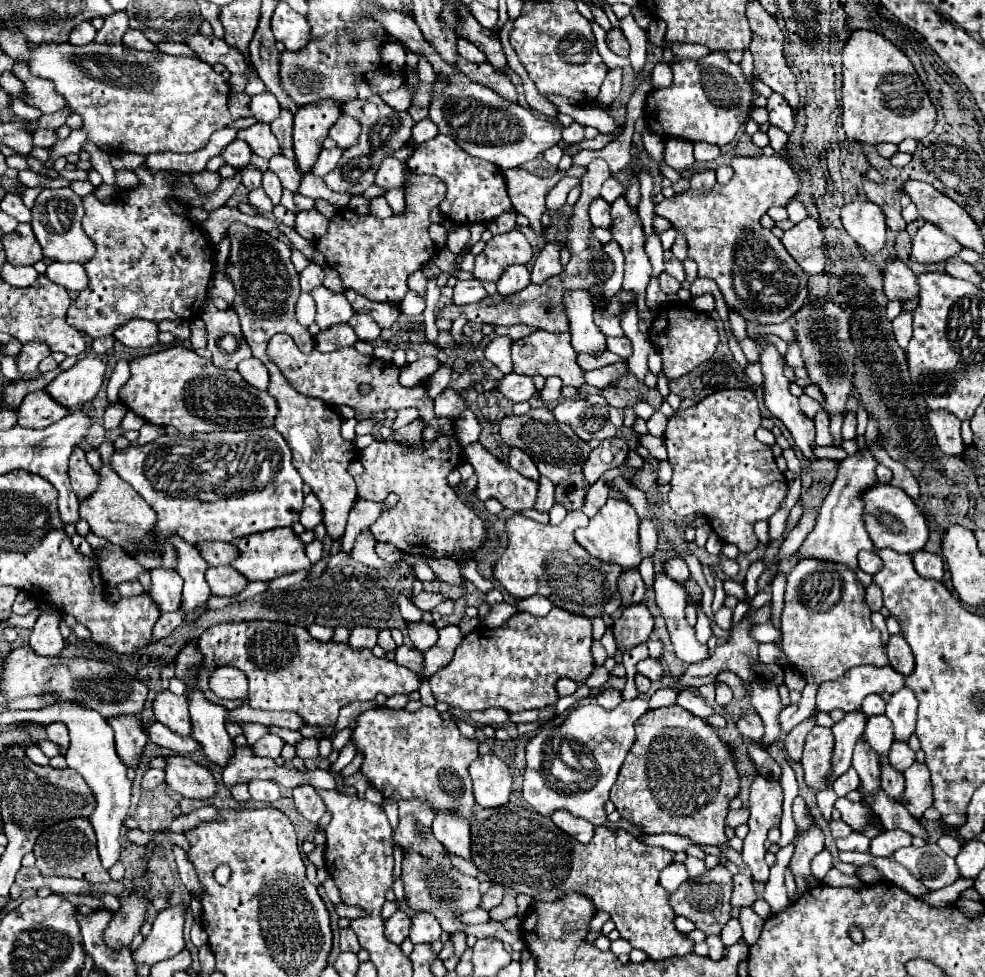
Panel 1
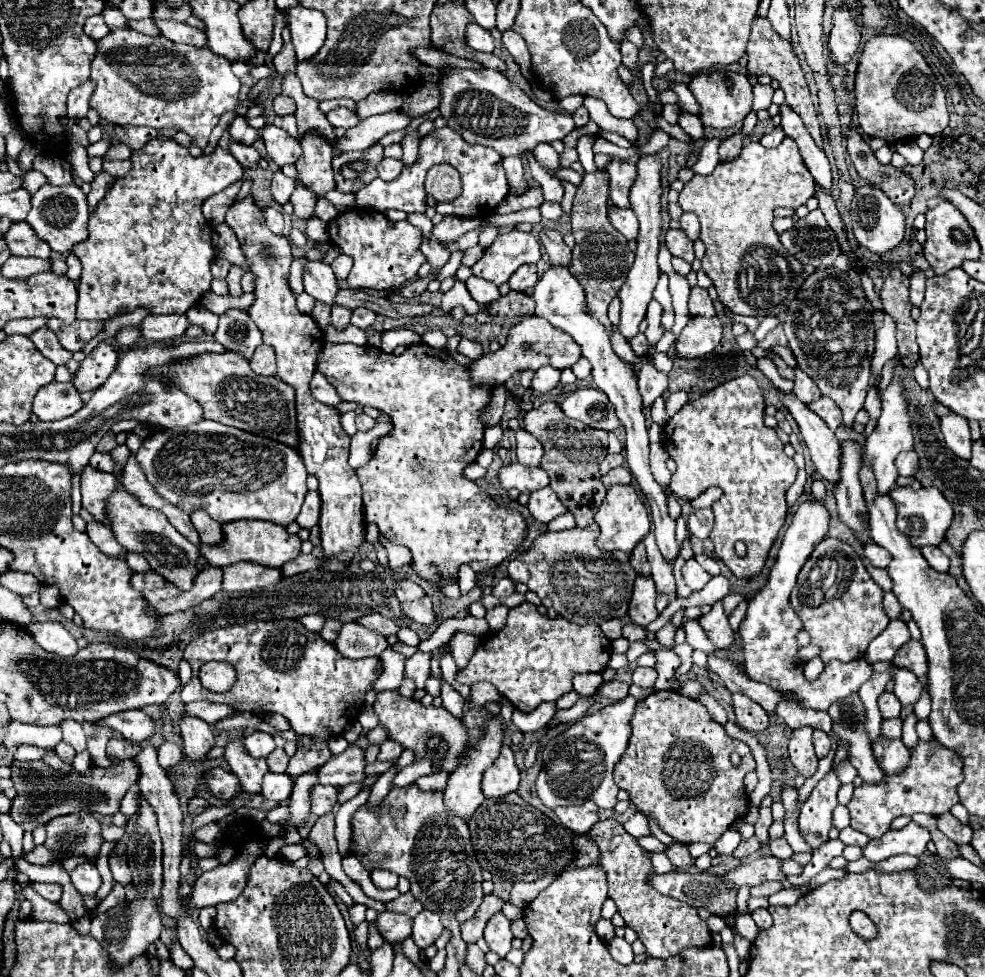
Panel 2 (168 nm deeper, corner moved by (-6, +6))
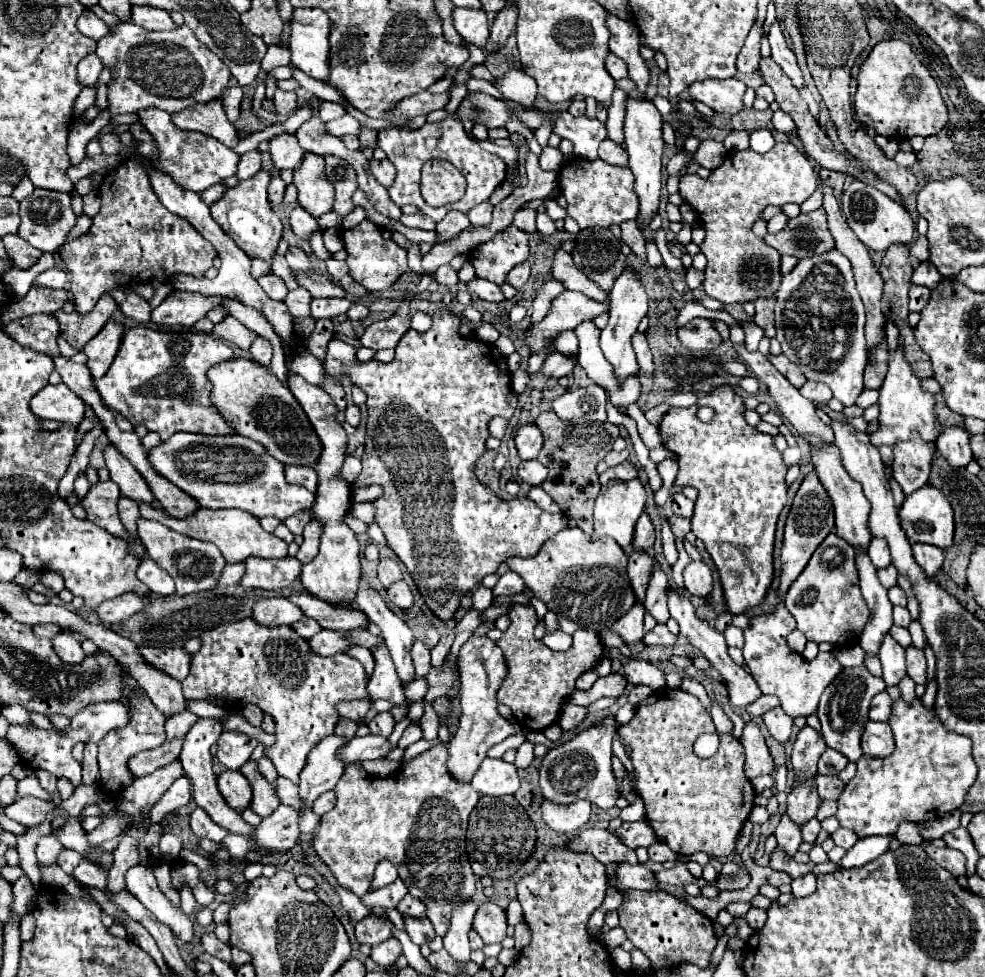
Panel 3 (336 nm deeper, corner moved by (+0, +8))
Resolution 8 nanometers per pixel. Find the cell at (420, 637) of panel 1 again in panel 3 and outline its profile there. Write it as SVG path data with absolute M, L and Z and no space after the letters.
M404 580L400 584L392 584L392 588L388 588L386 592L388 592L388 600L402 610L408 610L414 604L414 596Z

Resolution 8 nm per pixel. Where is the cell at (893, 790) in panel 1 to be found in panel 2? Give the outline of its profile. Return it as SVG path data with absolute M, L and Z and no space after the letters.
M880 734L878 742L872 742L872 750L874 750L874 758L878 766L890 776L904 770L906 762L910 760L910 750L900 738L894 740L894 738L886 738L884 734Z

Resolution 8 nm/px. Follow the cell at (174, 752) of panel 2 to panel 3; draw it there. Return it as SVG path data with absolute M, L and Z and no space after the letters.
M180 712L176 716L166 718L166 740L174 740L174 738L184 738L188 728L192 728L192 724L198 720L196 714L192 712Z

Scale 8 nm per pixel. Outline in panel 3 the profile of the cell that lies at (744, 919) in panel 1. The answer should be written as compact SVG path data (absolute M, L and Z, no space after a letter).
M750 908L748 914L746 914L746 922L750 924L752 930L760 930L766 922L766 910L762 908Z

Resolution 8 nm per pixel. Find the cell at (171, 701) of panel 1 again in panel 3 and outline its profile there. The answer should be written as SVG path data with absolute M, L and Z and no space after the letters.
M200 718L200 720L190 728L190 732L184 736L184 746L182 746L182 752L180 752L180 762L182 762L182 766L184 766L186 776L188 776L190 782L192 782L192 796L194 796L196 804L198 804L200 808L204 808L204 810L210 814L210 818L212 818L214 822L218 822L220 826L228 828L228 830L234 832L234 834L252 832L254 828L250 828L250 826L240 818L240 814L238 814L236 810L232 810L232 808L224 802L224 798L220 796L220 792L218 792L218 788L216 788L216 774L212 772L210 746L218 742L220 734L222 734L222 726L220 726L216 720L212 720L212 718Z

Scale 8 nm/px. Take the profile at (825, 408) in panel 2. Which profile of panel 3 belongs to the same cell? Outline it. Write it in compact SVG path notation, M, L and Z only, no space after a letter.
M806 382L802 388L800 388L802 396L808 398L810 402L816 402L818 408L822 406L828 406L828 402L832 400L832 390L826 386L826 384L820 384L820 382Z

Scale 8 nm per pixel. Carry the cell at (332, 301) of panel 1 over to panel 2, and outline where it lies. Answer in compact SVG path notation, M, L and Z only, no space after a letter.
M306 260L302 278L304 278L304 292L314 296L316 300L334 304L338 284L336 284L336 276L328 264L324 264L322 260Z

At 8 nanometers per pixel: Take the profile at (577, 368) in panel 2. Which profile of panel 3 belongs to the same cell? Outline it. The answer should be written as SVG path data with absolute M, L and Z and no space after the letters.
M572 330L562 332L562 334L556 338L556 348L558 348L558 352L564 354L564 356L576 356L576 352L578 352L576 334L574 334Z

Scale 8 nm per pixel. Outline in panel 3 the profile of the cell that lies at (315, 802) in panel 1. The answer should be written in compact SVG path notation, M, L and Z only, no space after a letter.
M324 792L324 794L320 794L320 796L316 798L316 802L314 802L314 806L312 806L312 812L314 812L316 816L324 816L324 814L332 808L332 804L336 804L336 794L334 794L334 792Z

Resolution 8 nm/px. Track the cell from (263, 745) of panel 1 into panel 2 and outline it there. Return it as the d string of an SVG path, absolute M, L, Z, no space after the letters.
M254 732L250 736L242 736L240 742L242 742L246 754L250 754L252 758L266 758L276 748L272 736L266 732Z

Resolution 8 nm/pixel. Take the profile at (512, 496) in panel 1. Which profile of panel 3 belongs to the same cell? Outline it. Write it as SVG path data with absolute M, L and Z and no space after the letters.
M538 460L520 462L518 476L520 476L522 482L526 482L530 486L540 486L546 480L546 476L548 476L548 468L544 468Z

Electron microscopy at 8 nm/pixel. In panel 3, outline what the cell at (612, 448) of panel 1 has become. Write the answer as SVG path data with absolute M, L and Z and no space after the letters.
M610 452L610 454L598 464L598 472L602 474L606 468L616 466L616 464L622 464L626 458L628 458L628 452Z

